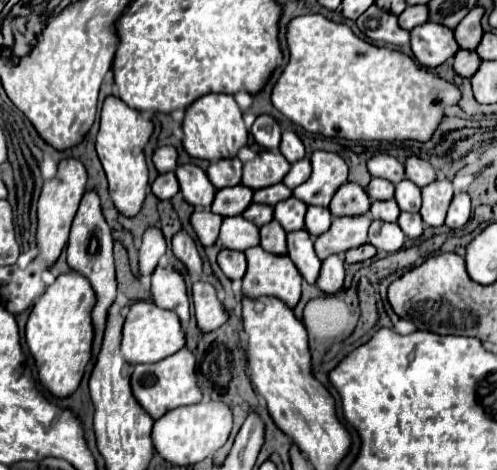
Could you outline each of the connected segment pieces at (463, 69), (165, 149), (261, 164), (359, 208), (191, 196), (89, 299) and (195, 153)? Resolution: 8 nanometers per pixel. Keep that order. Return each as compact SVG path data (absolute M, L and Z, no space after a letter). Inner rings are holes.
M459 50L453 58L453 70L455 70L455 74L459 74L463 78L471 78L477 72L479 64L481 64L481 60L479 60L477 52L469 52L469 50Z
M161 146L153 152L151 156L153 160L153 166L155 170L161 174L161 172L169 172L175 168L175 162L177 162L177 150L173 146Z
M261 150L261 152L257 152L257 156L253 160L243 164L241 184L251 190L279 184L283 180L283 176L289 172L289 166L291 164L283 158L283 154L271 152L271 150Z
M345 182L335 192L335 198L331 200L329 210L333 216L357 216L357 214L367 214L369 206L371 202L365 190L359 184Z
M183 164L175 174L185 202L189 202L193 208L209 210L215 196L215 186L209 182L207 174L195 164Z
M63 274L59 276L35 302L27 326L25 326L25 342L29 354L37 366L37 378L43 388L55 398L71 396L89 364L91 358L91 308L95 304L95 294L91 284L81 274Z
M207 94L195 100L183 118L183 148L189 156L201 160L233 158L237 150L247 144L247 128L241 118L241 110L229 94Z

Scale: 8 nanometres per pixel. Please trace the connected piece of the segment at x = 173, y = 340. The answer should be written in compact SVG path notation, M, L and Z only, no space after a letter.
M138 301L129 306L121 334L121 354L129 364L159 362L175 354L183 346L185 346L185 334L175 312L161 310L152 301Z

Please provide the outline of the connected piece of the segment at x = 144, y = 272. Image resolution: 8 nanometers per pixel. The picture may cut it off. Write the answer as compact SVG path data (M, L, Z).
M147 228L139 248L139 276L147 280L157 268L157 260L165 254L165 238L159 228Z

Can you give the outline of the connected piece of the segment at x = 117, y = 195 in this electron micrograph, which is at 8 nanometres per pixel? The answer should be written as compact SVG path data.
M109 96L103 102L101 108L101 126L97 132L97 154L103 164L107 182L109 182L109 196L119 214L133 218L145 200L147 184L149 184L149 172L145 164L145 154L143 148L153 132L151 120L145 120L137 110L131 110L125 102L121 102L115 96Z

